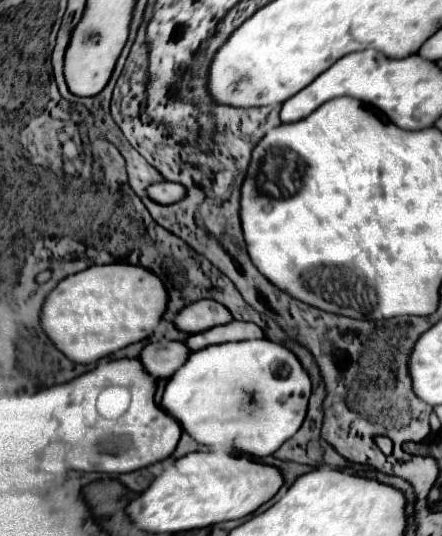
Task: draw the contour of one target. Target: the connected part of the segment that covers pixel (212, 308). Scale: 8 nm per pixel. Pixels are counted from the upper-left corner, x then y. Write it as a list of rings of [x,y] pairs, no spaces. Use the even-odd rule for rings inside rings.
[[[198,300],[190,304],[188,308],[182,308],[174,316],[172,322],[178,330],[196,334],[196,332],[204,332],[214,326],[220,326],[220,324],[228,324],[230,320],[232,320],[230,312],[216,300]]]

